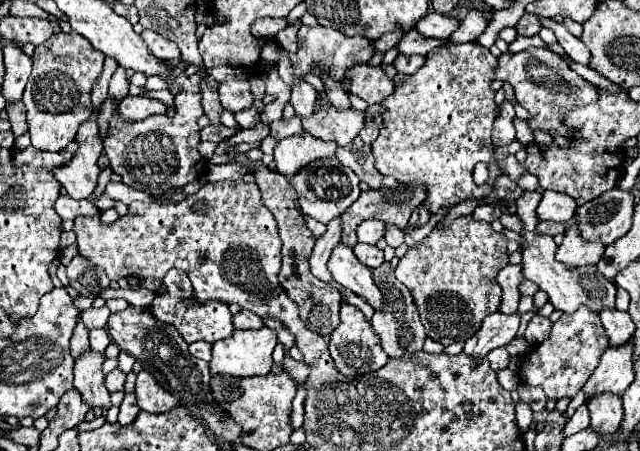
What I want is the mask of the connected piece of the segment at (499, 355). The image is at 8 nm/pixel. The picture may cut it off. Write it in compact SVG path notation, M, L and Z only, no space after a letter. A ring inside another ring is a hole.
M502 347L502 349L494 349L494 351L490 351L488 361L490 361L490 365L492 365L494 371L498 371L498 369L506 369L508 363L510 363L510 355L508 355L506 347Z

